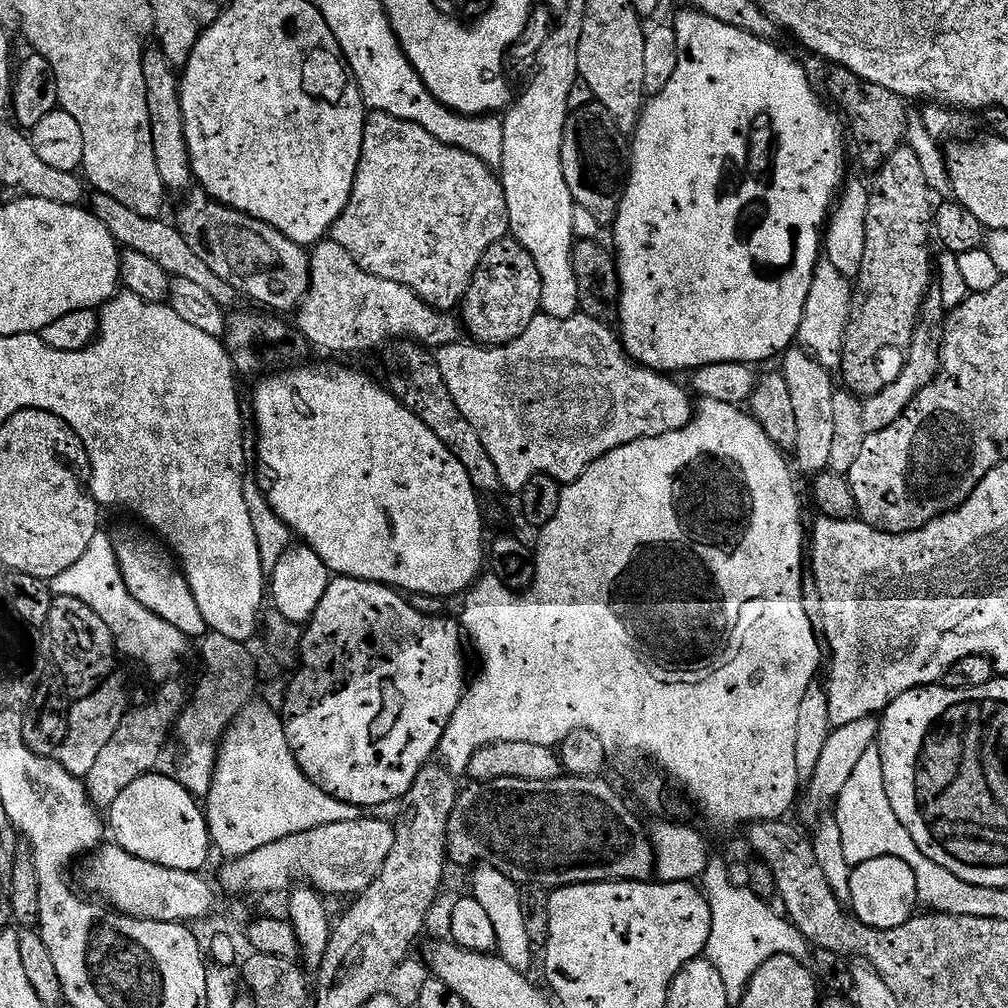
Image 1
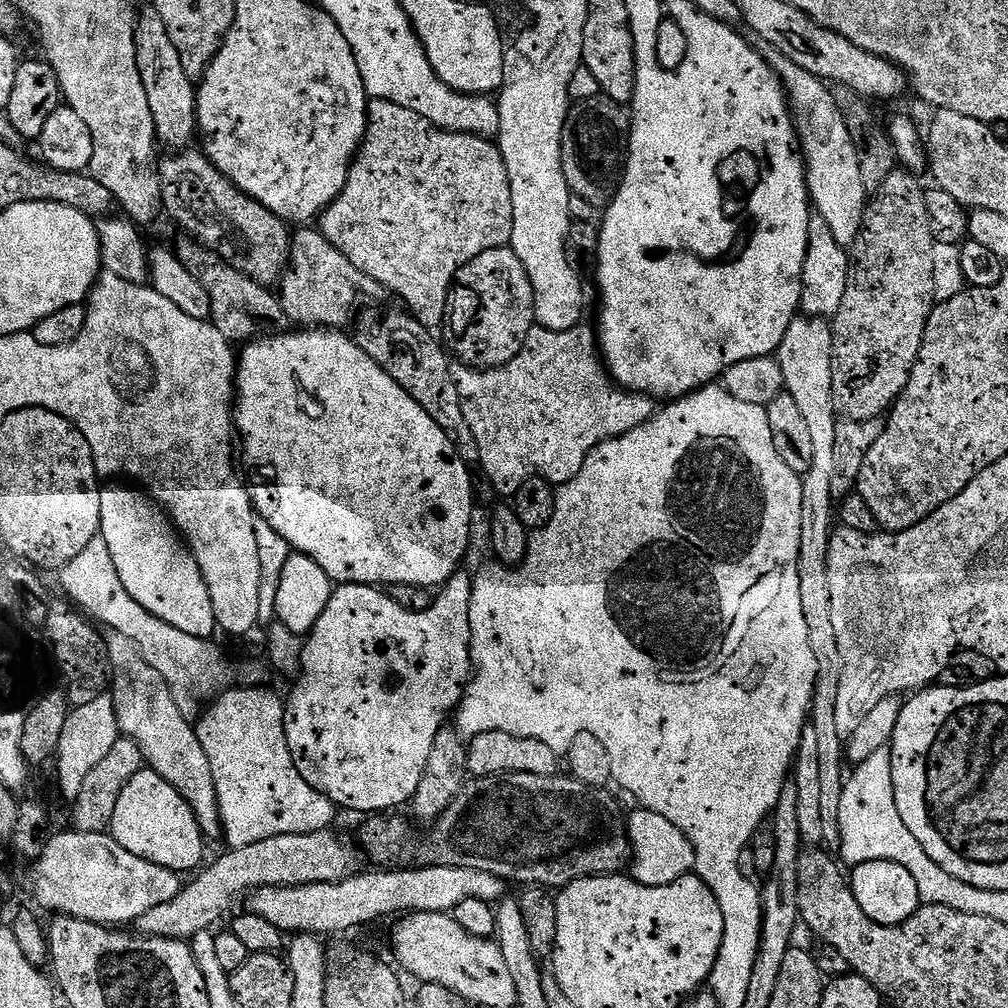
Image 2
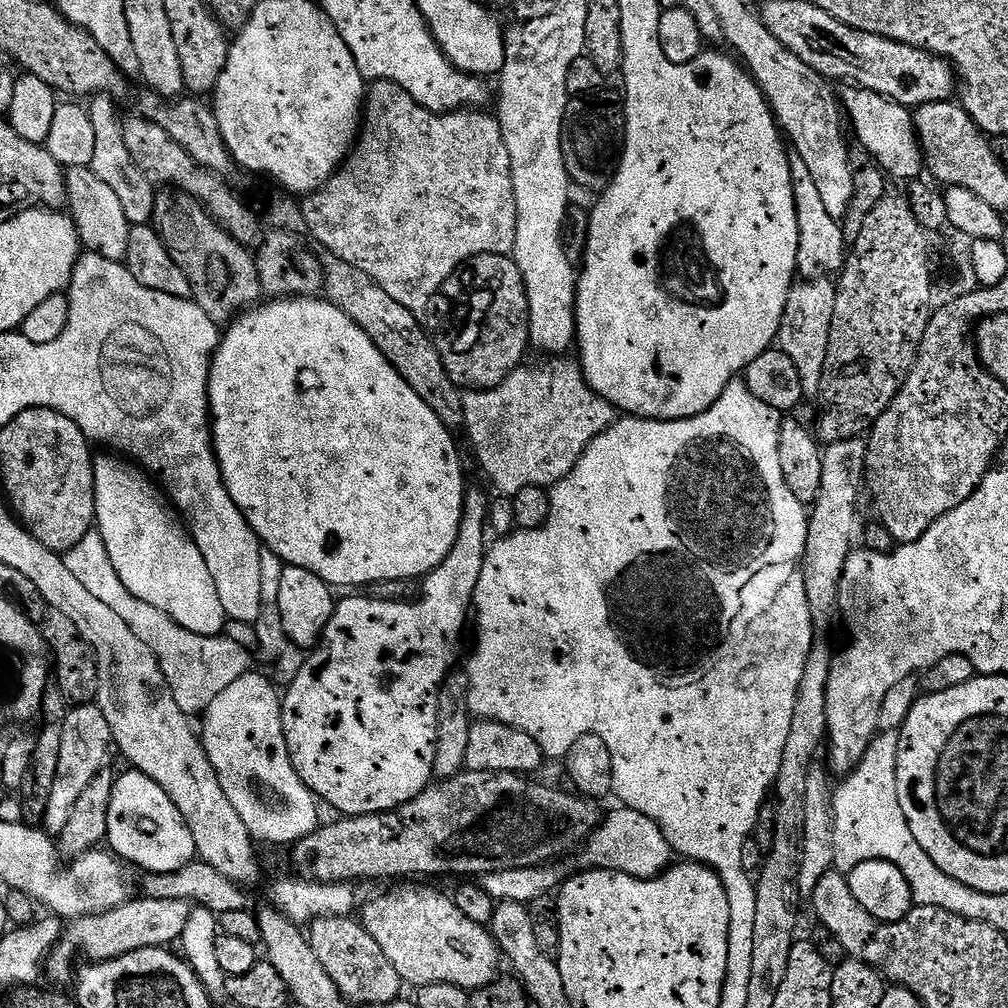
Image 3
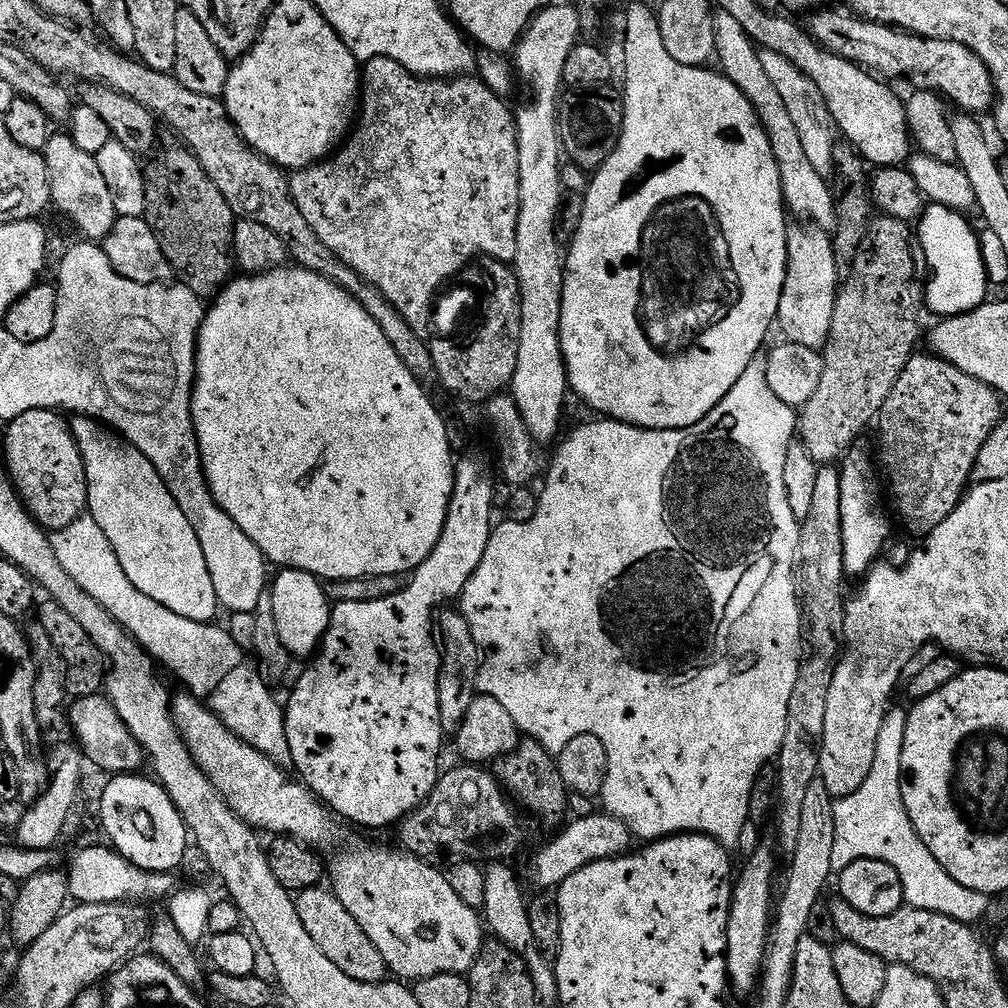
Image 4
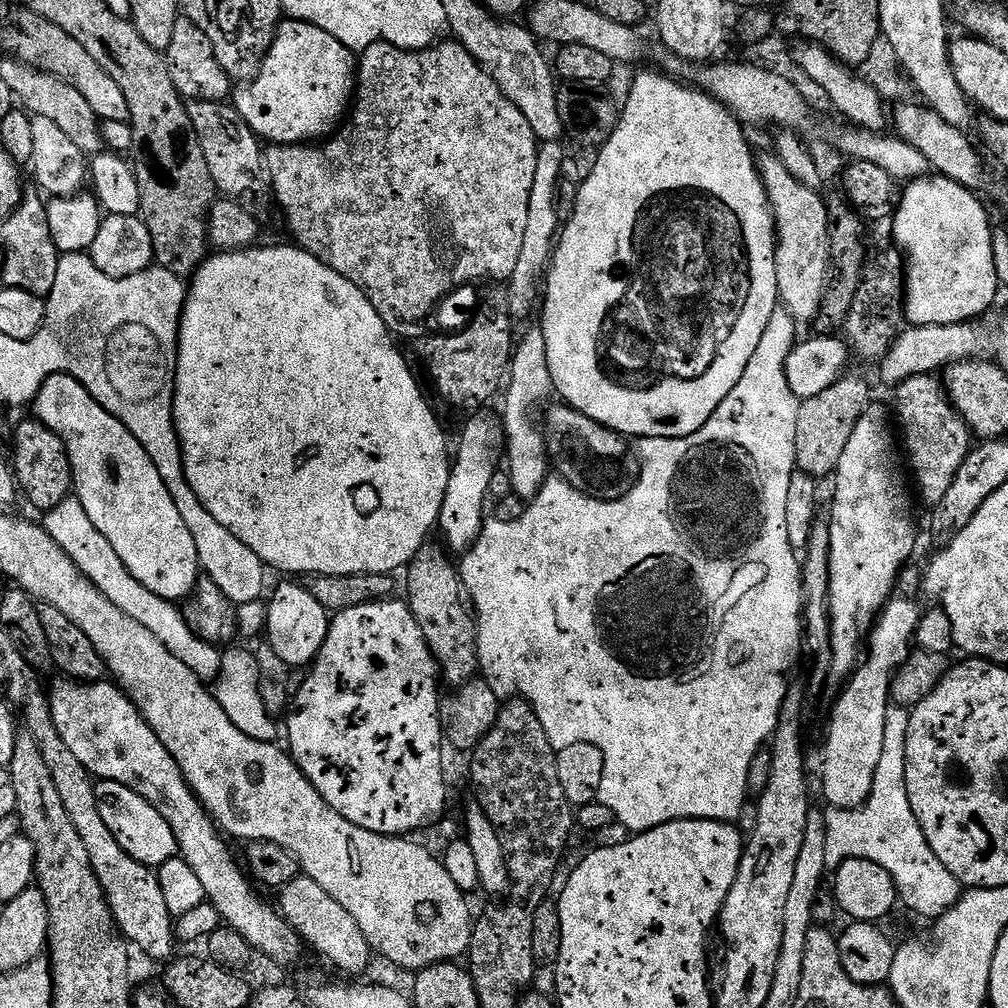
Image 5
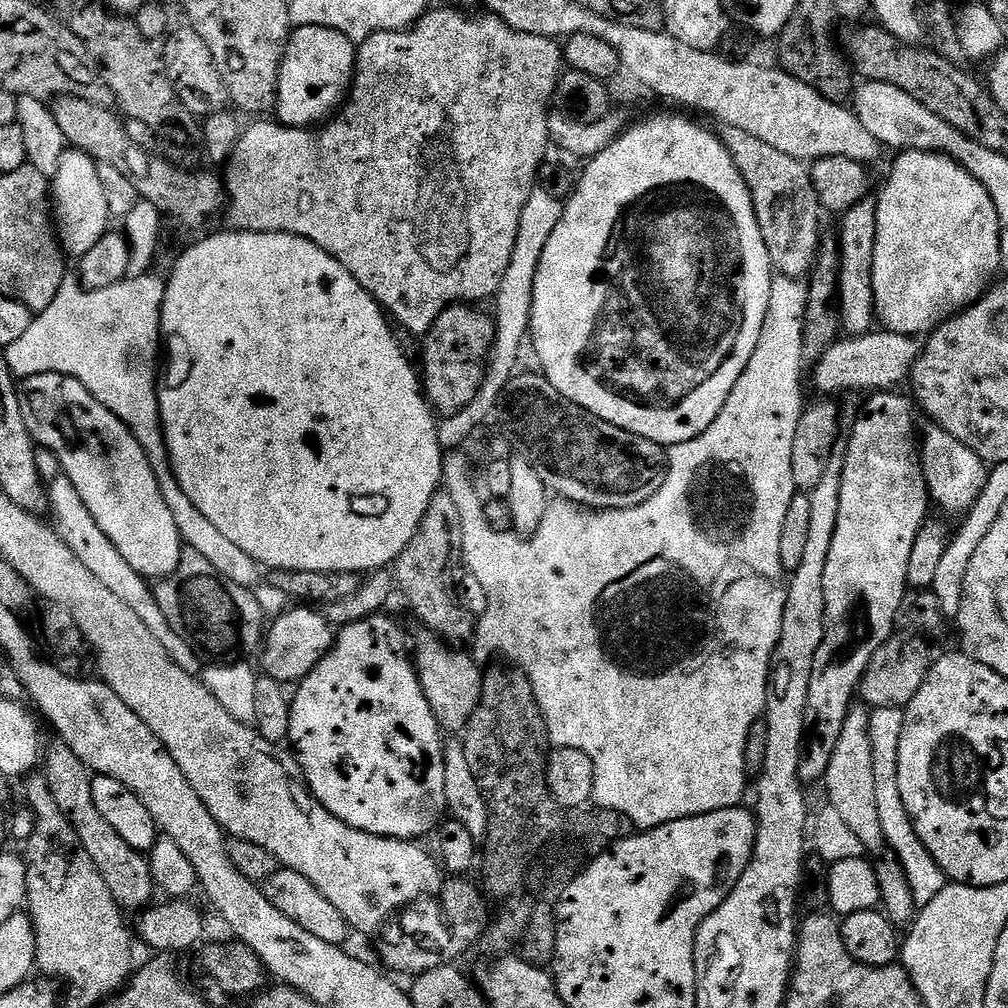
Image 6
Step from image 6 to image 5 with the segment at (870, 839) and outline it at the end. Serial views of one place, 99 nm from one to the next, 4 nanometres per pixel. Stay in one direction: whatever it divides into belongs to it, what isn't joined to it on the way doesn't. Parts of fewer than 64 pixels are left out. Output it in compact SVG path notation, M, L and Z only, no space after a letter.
M893 598L885 604L870 633L860 667L839 689L840 697L832 708L828 737L824 740L824 796L833 808L863 808L871 797L882 757L882 742L886 739L892 678L910 655L916 627L922 617L916 605L915 599L905 598Z

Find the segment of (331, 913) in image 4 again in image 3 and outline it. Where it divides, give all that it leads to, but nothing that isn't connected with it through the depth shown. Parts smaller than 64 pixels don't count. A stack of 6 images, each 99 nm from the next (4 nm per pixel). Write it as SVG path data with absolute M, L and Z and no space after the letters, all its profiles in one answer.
M351 915L319 917L307 925L306 935L314 954L318 954L318 962L322 962L322 970L330 974L343 999L353 1005L386 1006L401 995L402 981L398 970L394 970L390 958L382 954L382 946L374 942L374 938L359 919Z

